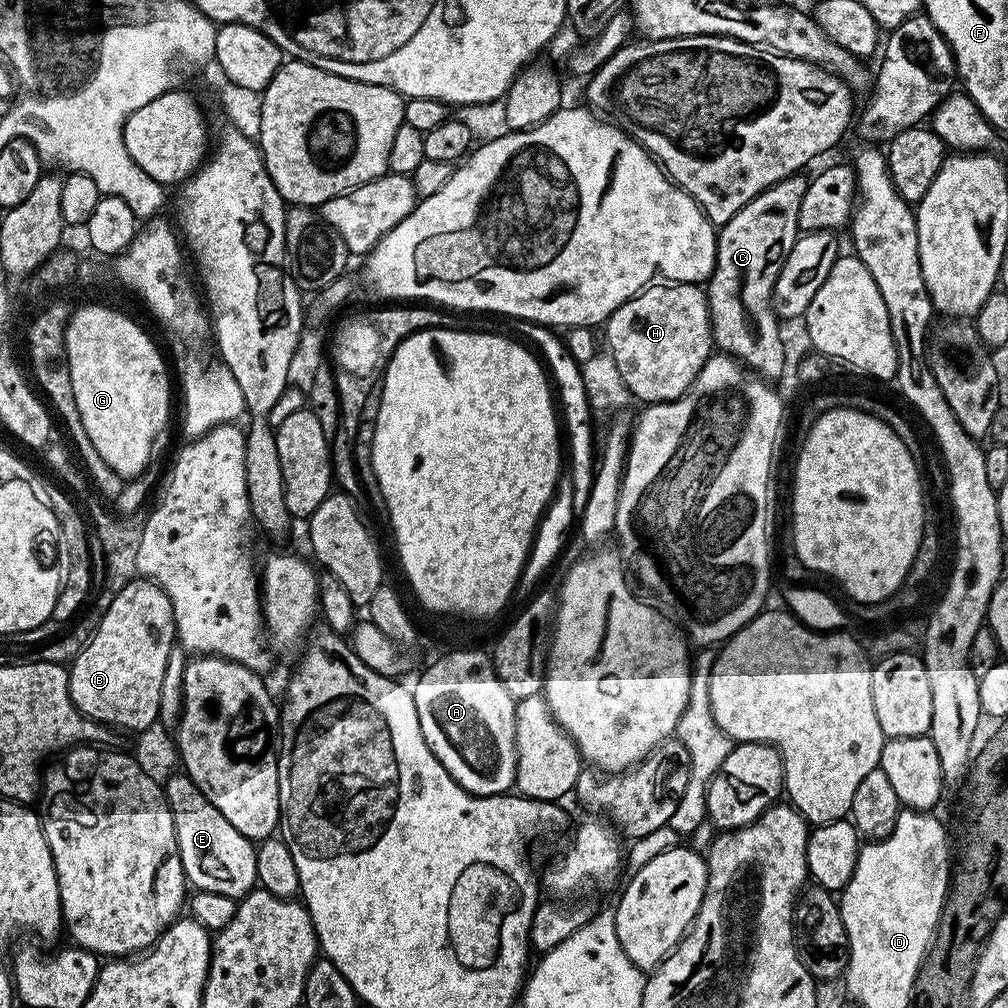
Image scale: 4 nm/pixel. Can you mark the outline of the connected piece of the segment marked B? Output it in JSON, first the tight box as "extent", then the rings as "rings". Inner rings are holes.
{"extent":[68,578,176,734],"rings":[[[133,578],[113,595],[110,610],[106,610],[88,644],[71,661],[68,668],[68,689],[74,706],[88,719],[97,720],[99,724],[111,726],[113,729],[125,728],[132,734],[146,730],[160,718],[159,695],[162,693],[162,678],[165,677],[170,650],[176,643],[176,623],[170,598],[166,598],[164,591],[153,580]]]}

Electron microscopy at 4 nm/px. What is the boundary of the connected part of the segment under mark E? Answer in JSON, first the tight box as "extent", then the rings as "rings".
{"extent":[163,774,257,898],"rings":[[[173,774],[163,785],[164,797],[174,814],[174,830],[178,838],[178,854],[182,858],[189,885],[201,892],[213,892],[239,898],[257,887],[257,845],[248,840],[208,801],[207,795],[187,774]]]}

